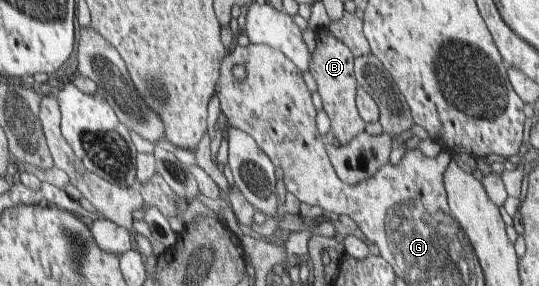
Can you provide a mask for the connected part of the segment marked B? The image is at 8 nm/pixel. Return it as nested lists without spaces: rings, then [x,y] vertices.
[[[329,29],[316,30],[316,49],[309,72],[317,82],[317,92],[323,102],[323,110],[331,120],[329,136],[336,139],[338,145],[347,144],[352,138],[366,130],[356,104],[359,82],[355,74],[355,56],[350,48],[343,44]]]

